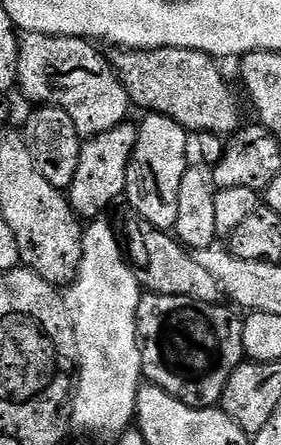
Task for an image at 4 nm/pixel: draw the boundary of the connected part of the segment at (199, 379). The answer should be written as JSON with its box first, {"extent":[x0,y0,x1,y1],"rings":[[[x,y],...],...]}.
{"extent":[137,293,245,410],"rings":[[[142,293],[137,309],[142,375],[183,404],[200,410],[216,407],[231,372],[245,358],[242,319],[236,313],[236,309],[225,304]]]}

